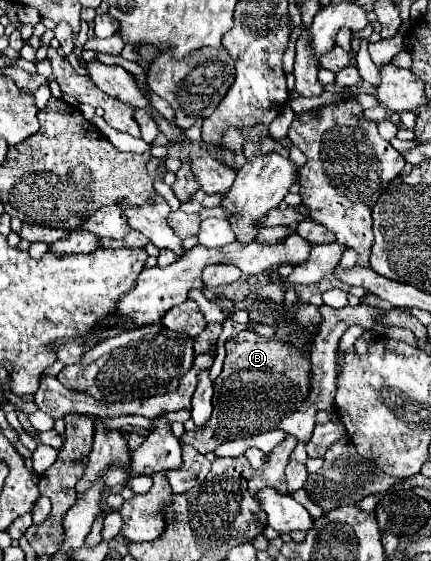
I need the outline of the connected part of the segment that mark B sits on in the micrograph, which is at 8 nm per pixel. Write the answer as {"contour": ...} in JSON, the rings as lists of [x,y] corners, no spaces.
{"contour":[[[242,330],[236,338],[230,338],[226,342],[224,370],[214,382],[214,414],[210,418],[210,424],[204,428],[196,428],[194,432],[184,432],[180,436],[180,444],[190,444],[200,454],[208,454],[228,440],[250,438],[250,436],[274,430],[284,416],[298,410],[300,402],[308,396],[308,390],[310,390],[310,360],[308,358],[302,358],[300,352],[290,350],[288,346],[282,346],[282,342],[274,342],[274,336],[262,338],[250,330]]]}

